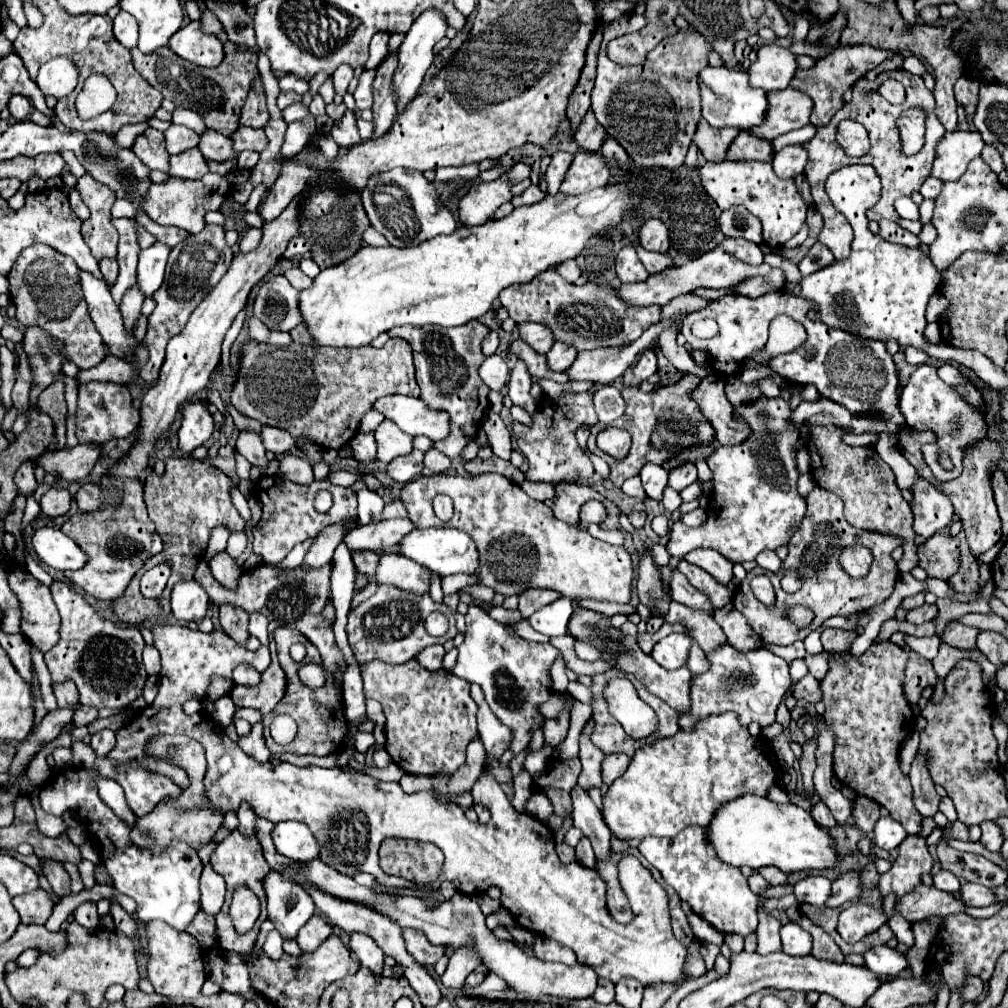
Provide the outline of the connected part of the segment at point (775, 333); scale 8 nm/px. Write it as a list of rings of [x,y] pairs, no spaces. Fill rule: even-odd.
[[[780,315],[772,321],[772,337],[768,339],[768,345],[762,351],[750,355],[748,359],[756,361],[760,365],[768,365],[768,361],[772,357],[776,357],[780,353],[790,353],[796,347],[800,347],[804,343],[804,339],[806,339],[804,327],[800,323],[796,325],[794,319],[788,319],[786,315]]]

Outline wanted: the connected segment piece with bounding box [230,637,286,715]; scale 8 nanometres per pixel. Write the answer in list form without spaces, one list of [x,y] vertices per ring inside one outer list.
[[[270,637],[270,653],[272,653],[272,663],[270,667],[262,673],[262,679],[258,685],[254,687],[246,687],[246,685],[234,685],[234,689],[230,691],[230,697],[234,697],[234,705],[240,707],[252,707],[258,709],[262,715],[270,713],[280,699],[284,697],[286,691],[286,675],[282,673],[282,667],[278,663],[276,657],[276,645]]]

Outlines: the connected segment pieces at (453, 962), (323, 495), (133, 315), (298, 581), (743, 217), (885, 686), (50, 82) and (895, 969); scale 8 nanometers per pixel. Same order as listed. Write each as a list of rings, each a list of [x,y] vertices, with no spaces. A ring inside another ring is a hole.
[[[462,947],[460,951],[456,951],[450,957],[448,969],[440,977],[440,981],[446,989],[460,989],[460,987],[464,987],[466,977],[472,971],[476,971],[478,967],[480,967],[480,955],[476,955],[476,951],[472,951],[472,947]]]
[[[321,490],[317,493],[315,505],[319,513],[326,513],[332,504],[332,496],[328,491]],[[318,502],[320,502],[319,509],[317,508]]]
[[[134,283],[128,291],[128,295],[124,295],[124,299],[120,301],[120,311],[122,311],[122,317],[124,317],[124,325],[130,333],[132,333],[132,327],[134,327],[136,319],[140,317],[140,307],[142,307],[144,299],[146,299],[144,293]]]
[[[202,559],[200,567],[196,567],[194,577],[196,577],[196,583],[206,587],[206,593],[210,595],[210,599],[214,603],[218,603],[218,605],[232,603],[232,605],[242,607],[248,613],[252,613],[252,611],[264,613],[270,621],[268,633],[272,633],[276,627],[290,627],[290,629],[304,633],[308,637],[308,641],[320,651],[324,671],[336,673],[336,669],[338,669],[344,673],[346,671],[346,659],[334,641],[332,623],[324,621],[320,615],[320,611],[324,609],[324,603],[328,603],[328,599],[332,599],[332,593],[330,593],[330,571],[332,571],[332,567],[334,567],[332,561],[326,563],[324,567],[318,567],[318,569],[310,569],[304,565],[298,565],[296,569],[278,569],[274,565],[260,563],[260,565],[242,573],[236,591],[228,591],[226,587],[220,587],[220,583],[216,583],[216,579],[210,573],[206,559]]]
[[[736,205],[736,207],[730,207],[726,209],[720,219],[720,229],[726,237],[742,237],[742,239],[748,239],[756,245],[762,243],[762,223],[760,219],[752,217],[746,207],[742,205]]]
[[[878,641],[874,643],[866,653],[854,657],[848,653],[832,653],[834,655],[834,665],[830,665],[828,675],[822,679],[822,691],[824,691],[824,705],[826,713],[824,719],[828,727],[836,733],[836,749],[834,749],[834,775],[840,779],[842,785],[854,789],[858,795],[870,797],[878,801],[892,819],[902,823],[908,835],[920,835],[920,825],[922,825],[922,815],[916,811],[912,803],[912,787],[910,779],[902,775],[900,771],[900,747],[904,745],[906,737],[914,731],[914,713],[910,709],[910,703],[904,697],[904,667],[908,653],[890,643],[890,641]]]
[[[56,57],[40,67],[36,83],[44,95],[60,99],[74,91],[78,83],[78,69],[68,57]]]
[[[880,945],[880,947],[872,947],[870,951],[864,953],[864,963],[866,967],[870,967],[874,973],[878,975],[900,975],[908,963],[906,963],[906,955],[900,953],[898,949],[890,949],[888,945]]]

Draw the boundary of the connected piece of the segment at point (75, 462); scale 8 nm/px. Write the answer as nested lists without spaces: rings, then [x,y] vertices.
[[[76,445],[74,449],[62,449],[54,453],[46,451],[46,455],[38,457],[34,463],[40,465],[46,473],[60,475],[66,481],[80,481],[92,471],[100,455],[102,455],[100,447]]]

